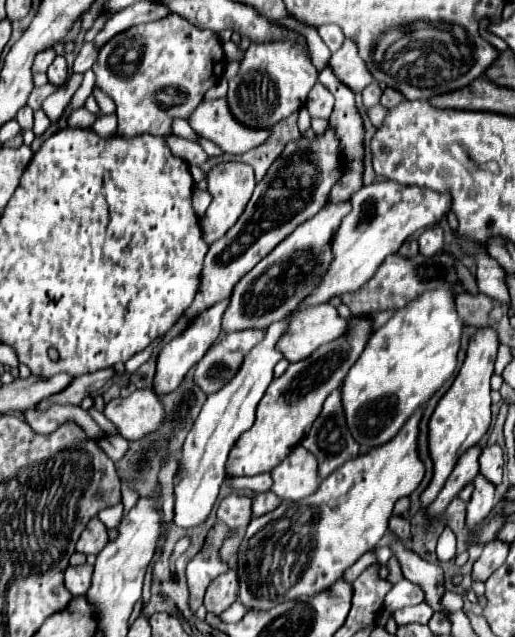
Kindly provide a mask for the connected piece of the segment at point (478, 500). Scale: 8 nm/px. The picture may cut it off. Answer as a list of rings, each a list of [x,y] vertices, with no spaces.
[[[478,474],[474,480],[474,492],[468,502],[468,514],[466,514],[466,524],[476,526],[480,524],[494,508],[494,484],[488,482],[482,474]]]

